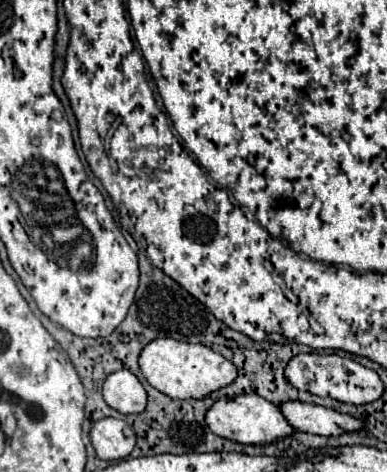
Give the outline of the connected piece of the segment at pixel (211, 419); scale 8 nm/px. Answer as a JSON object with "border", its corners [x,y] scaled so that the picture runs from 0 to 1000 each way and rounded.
{"border":[[[618,837],[612,845],[566,845],[535,871],[530,892],[556,922],[628,943],[700,943],[762,917],[762,909],[726,875],[726,862],[695,854],[690,845],[674,845],[669,837]]]}

